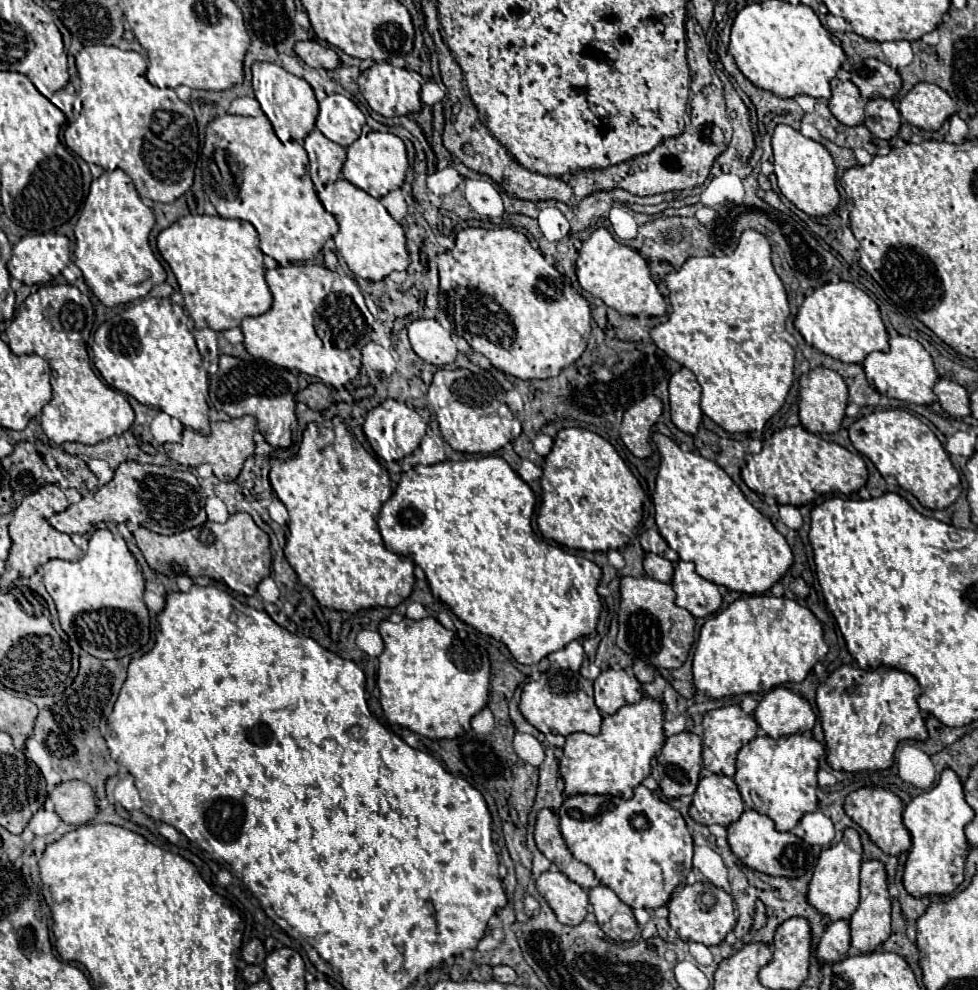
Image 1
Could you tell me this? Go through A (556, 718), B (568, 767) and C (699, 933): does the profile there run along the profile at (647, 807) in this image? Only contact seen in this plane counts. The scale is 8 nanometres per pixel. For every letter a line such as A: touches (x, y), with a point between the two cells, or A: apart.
A: apart
B: touches (605, 794)
C: touches (673, 892)

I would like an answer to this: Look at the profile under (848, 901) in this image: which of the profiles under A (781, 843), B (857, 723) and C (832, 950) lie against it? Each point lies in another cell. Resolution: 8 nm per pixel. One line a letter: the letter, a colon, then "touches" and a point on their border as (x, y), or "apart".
A: touches (815, 860)
B: apart
C: touches (838, 919)

